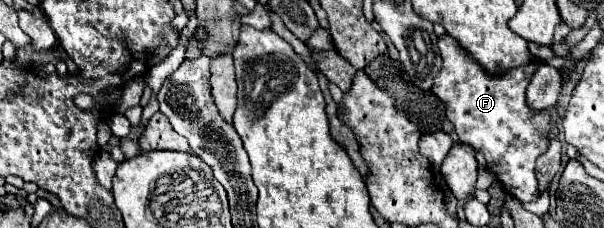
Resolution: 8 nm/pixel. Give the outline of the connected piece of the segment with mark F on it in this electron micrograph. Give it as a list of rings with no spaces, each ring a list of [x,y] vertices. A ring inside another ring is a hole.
[[[439,37],[439,53],[443,57],[443,69],[433,81],[433,93],[445,103],[447,119],[453,123],[461,141],[469,143],[471,147],[479,149],[487,159],[487,169],[503,183],[505,191],[517,197],[519,201],[537,201],[539,199],[539,181],[535,177],[535,161],[549,149],[549,131],[551,131],[551,113],[547,109],[539,111],[529,107],[525,91],[533,77],[533,73],[543,65],[541,61],[533,59],[529,65],[521,65],[515,69],[505,71],[503,75],[491,75],[479,65],[453,37]]]

